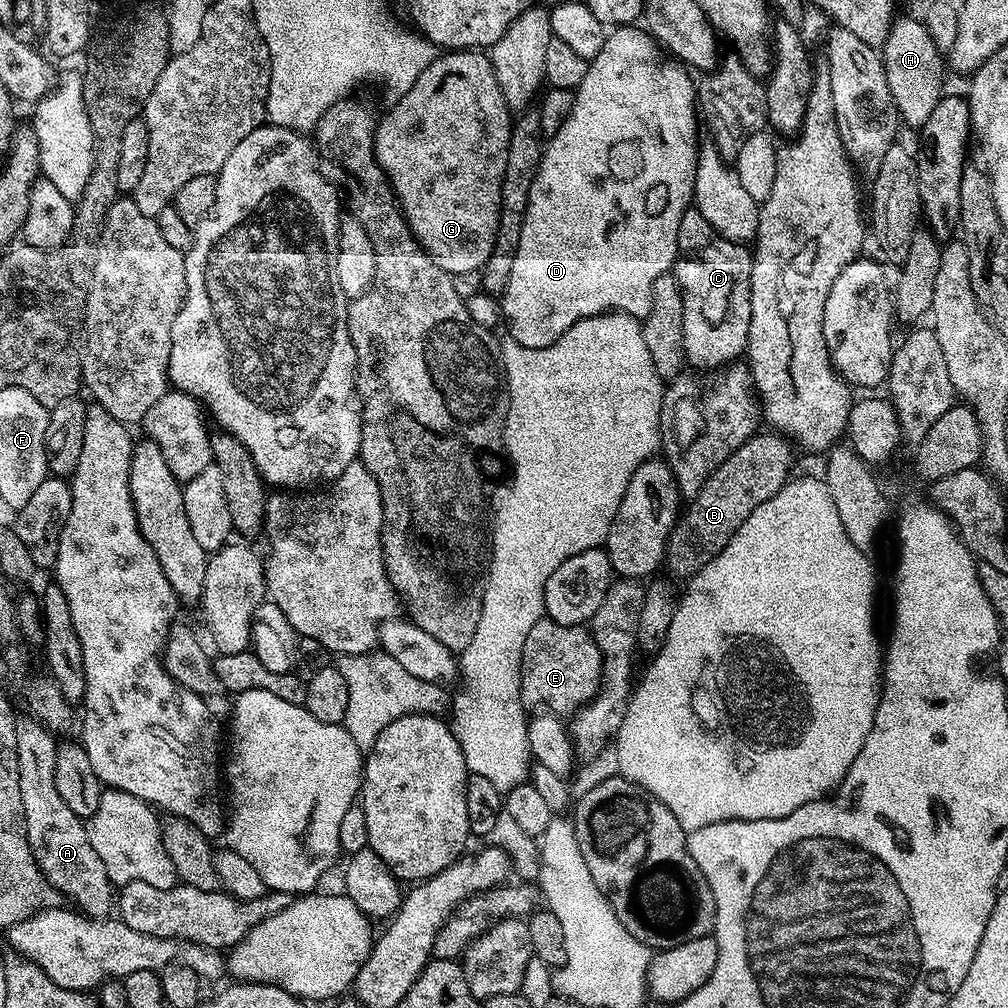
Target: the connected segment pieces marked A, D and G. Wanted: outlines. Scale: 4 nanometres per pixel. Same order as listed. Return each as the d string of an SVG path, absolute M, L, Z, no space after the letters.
M31 718L21 719L17 723L16 737L18 738L18 790L22 790L22 810L24 811L24 821L28 827L28 841L32 847L34 858L43 870L48 883L67 899L69 896L77 904L75 907L84 916L88 918L107 917L111 913L108 911L111 908L113 911L114 908L112 879L106 874L106 866L102 866L102 858L98 858L94 846L90 846L85 821L81 820L78 814L74 814L74 810L70 810L70 806L66 806L66 802L62 802L62 794L58 794L58 786L54 786L57 737Z
M640 26L613 27L611 31L605 35L602 50L598 50L598 54L594 59L588 61L586 78L582 78L580 87L575 89L573 106L569 112L569 116L562 122L562 126L558 132L551 136L547 143L545 143L544 157L538 166L538 174L534 178L534 186L530 186L530 202L526 206L526 214L522 222L522 238L520 239L520 245L516 251L514 266L510 269L510 282L506 285L502 293L502 320L504 324L508 323L507 335L511 337L511 339L517 340L522 346L526 346L527 348L545 348L546 346L550 346L554 342L558 342L558 338L562 338L562 334L566 334L566 330L570 330L570 326L574 326L574 322L578 322L583 316L596 316L599 312L613 311L625 312L631 316L643 318L650 310L652 287L654 286L654 282L658 282L658 278L662 278L676 263L678 226L682 223L682 214L689 211L690 205L694 200L692 191L694 190L694 182L696 181L696 157L698 155L698 143L696 144L696 114L698 116L698 103L697 85L694 83L694 78L692 80L692 76L688 72L691 71L689 71L685 65L681 64L679 60L669 58L665 55L661 45Z
M480 50L445 51L432 59L430 66L426 66L426 70L422 70L422 74L418 74L418 82L414 82L414 86L410 86L410 90L406 90L403 98L395 101L391 107L392 109L384 117L382 115L379 117L376 125L376 161L382 166L382 170L388 176L388 181L392 183L392 188L396 192L396 201L399 202L400 209L404 211L404 217L408 219L408 225L416 235L416 240L432 260L438 262L438 266L442 266L442 270L451 272L452 275L466 271L481 271L496 245L500 199L502 198L502 178L506 174L506 154L510 150L510 134L514 119L513 109L508 107L506 98L502 94L502 86L498 84L491 59Z

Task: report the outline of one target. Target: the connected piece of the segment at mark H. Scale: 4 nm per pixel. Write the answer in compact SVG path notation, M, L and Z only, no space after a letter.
M897 15L892 22L892 29L882 46L884 58L884 69L886 70L886 86L890 86L890 94L894 98L896 113L905 125L909 124L913 130L923 128L925 122L930 118L934 106L938 106L941 96L945 95L944 72L946 73L946 60L934 46L934 38L930 38L930 30L926 30L923 19L912 16Z

